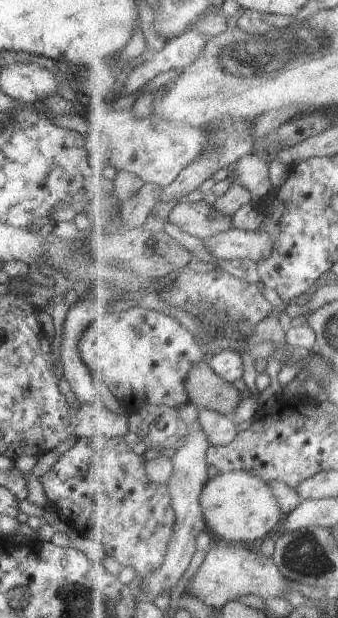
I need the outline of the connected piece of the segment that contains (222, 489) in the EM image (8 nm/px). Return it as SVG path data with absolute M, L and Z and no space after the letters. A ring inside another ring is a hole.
M247 471L218 473L204 488L202 505L209 527L220 539L234 543L251 544L277 535L287 516L270 482Z

